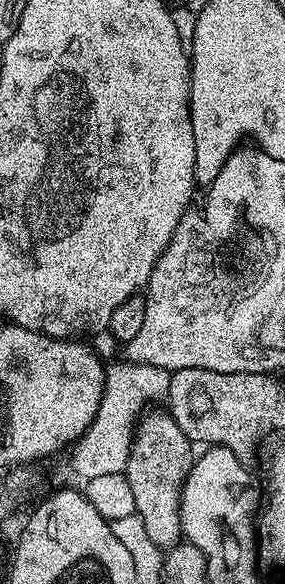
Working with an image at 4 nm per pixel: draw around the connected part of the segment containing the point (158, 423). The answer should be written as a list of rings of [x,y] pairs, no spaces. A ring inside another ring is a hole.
[[[167,412],[145,413],[136,423],[132,447],[128,453],[128,467],[124,470],[131,491],[134,492],[135,514],[142,518],[146,533],[156,546],[171,548],[181,541],[180,529],[180,489],[184,486],[184,477],[192,470],[194,444],[184,435],[182,428]]]

